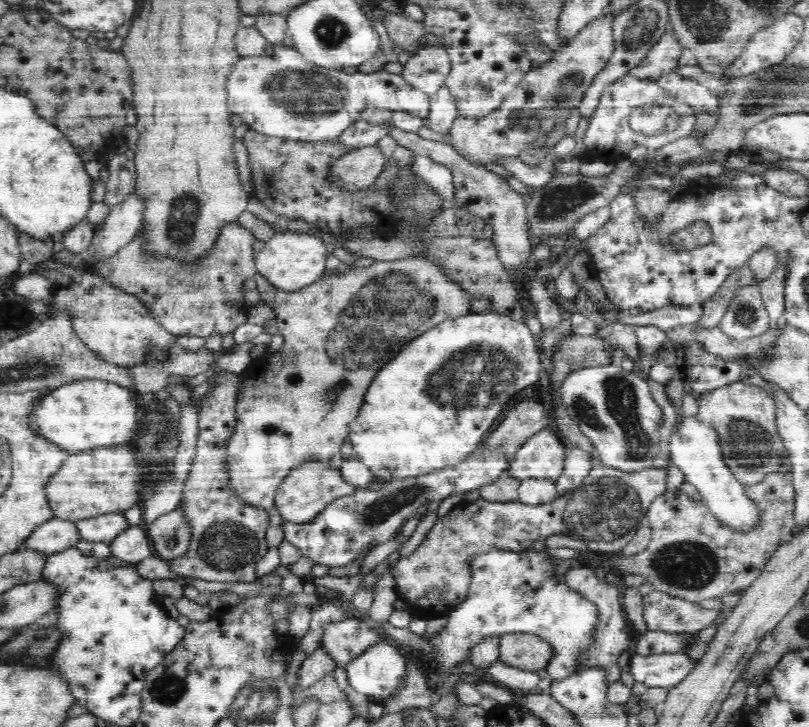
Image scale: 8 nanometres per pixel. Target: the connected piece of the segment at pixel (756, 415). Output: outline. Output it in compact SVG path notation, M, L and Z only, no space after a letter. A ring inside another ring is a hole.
M742 381L714 389L697 398L697 415L720 432L726 465L742 485L757 484L770 472L782 468L781 455L786 450L778 434L776 404L761 387Z

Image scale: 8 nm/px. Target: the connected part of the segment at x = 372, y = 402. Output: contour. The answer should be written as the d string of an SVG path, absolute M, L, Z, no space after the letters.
M493 307L485 312L468 308L462 316L447 317L414 337L394 360L375 373L372 384L364 392L356 420L351 424L348 440L356 458L383 484L430 475L462 462L482 446L486 442L482 438L486 438L494 424L504 418L506 406L520 403L520 400L514 400L518 394L539 388L540 372L542 363L538 346L532 330L526 325L526 318L512 317Z

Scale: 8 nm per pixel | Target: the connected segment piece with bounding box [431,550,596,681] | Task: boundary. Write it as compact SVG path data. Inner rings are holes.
M544 551L539 555L524 552L490 552L489 555L472 561L473 578L469 596L464 603L457 606L449 615L447 627L441 633L432 638L436 648L436 661L440 674L446 675L458 662L463 662L469 648L476 642L480 642L486 636L505 635L513 632L533 632L546 640L556 648L557 658L553 660L550 668L546 669L548 680L555 681L574 675L576 670L576 656L592 642L592 628L594 628L595 609L586 600L581 600L576 593L566 589L564 581L559 585L554 583L550 575L551 557Z

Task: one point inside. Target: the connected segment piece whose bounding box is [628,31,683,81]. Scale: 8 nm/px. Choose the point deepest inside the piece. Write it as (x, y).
(664, 58)

